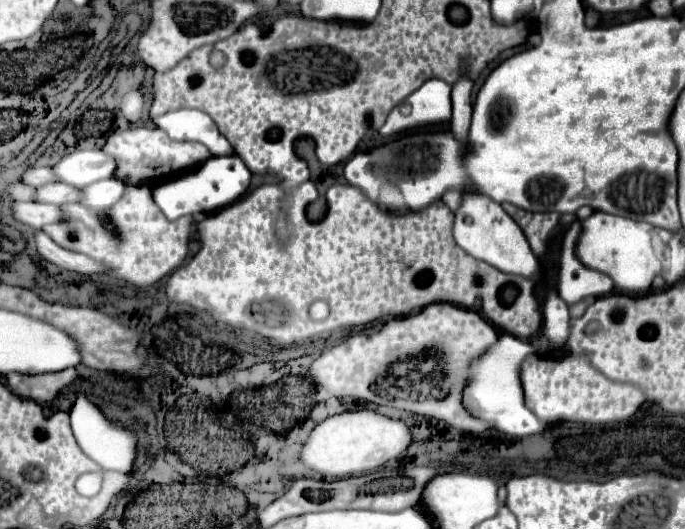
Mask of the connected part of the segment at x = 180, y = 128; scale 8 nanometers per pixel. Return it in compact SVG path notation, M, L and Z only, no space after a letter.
M179 109L155 117L155 125L163 129L173 141L199 141L207 145L211 155L233 155L233 147L219 133L213 119L199 109Z

